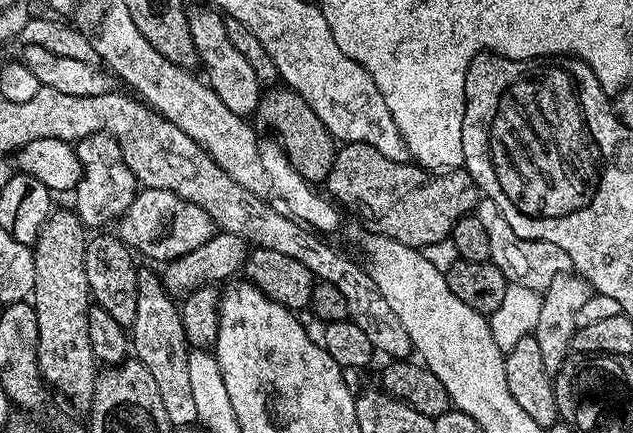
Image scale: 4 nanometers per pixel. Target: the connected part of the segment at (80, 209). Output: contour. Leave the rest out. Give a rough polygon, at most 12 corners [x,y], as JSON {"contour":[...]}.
{"contour":[[111,135],[74,143],[83,169],[73,209],[103,228],[133,204],[137,183]]}

